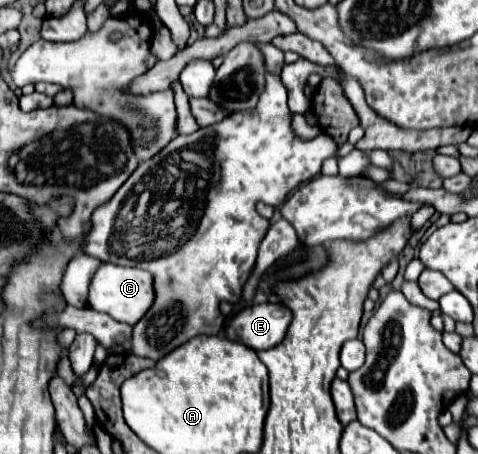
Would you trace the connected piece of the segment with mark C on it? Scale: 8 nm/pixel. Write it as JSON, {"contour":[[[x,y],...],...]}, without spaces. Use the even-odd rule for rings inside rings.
{"contour":[[[103,264],[89,284],[89,308],[105,312],[111,318],[135,326],[155,300],[153,276],[141,268],[125,268],[117,264]]]}

